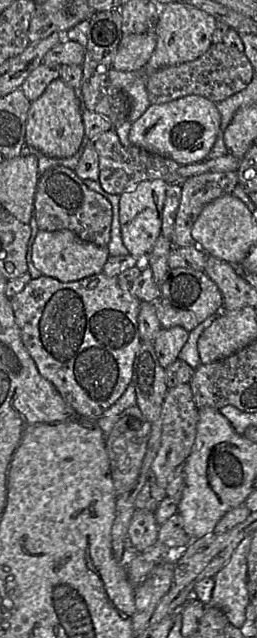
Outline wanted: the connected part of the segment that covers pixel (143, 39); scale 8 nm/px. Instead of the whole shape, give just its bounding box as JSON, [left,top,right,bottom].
[112,32,156,72]

